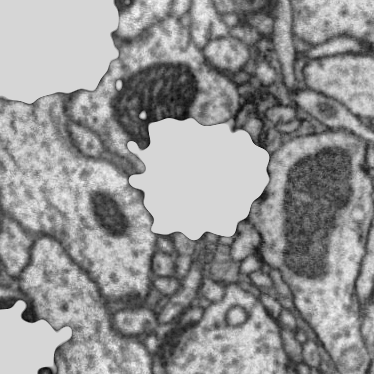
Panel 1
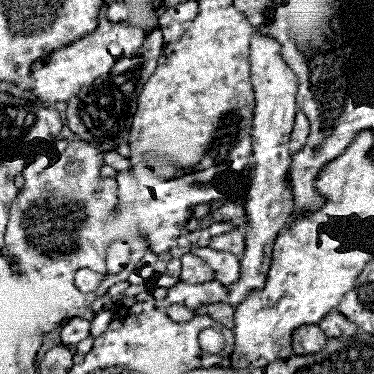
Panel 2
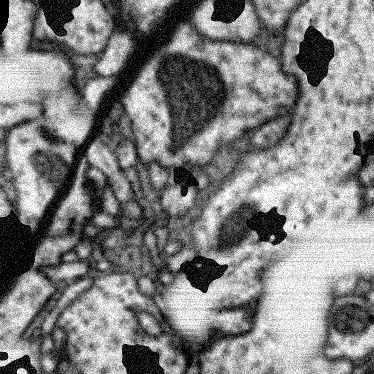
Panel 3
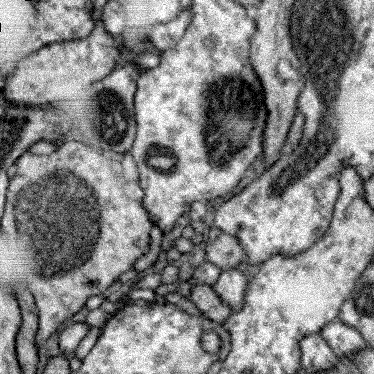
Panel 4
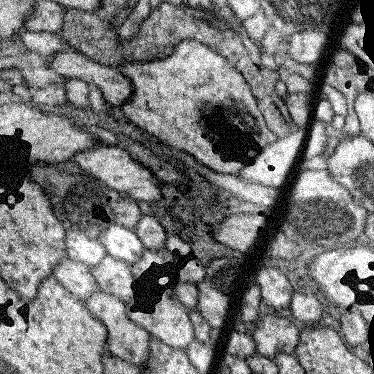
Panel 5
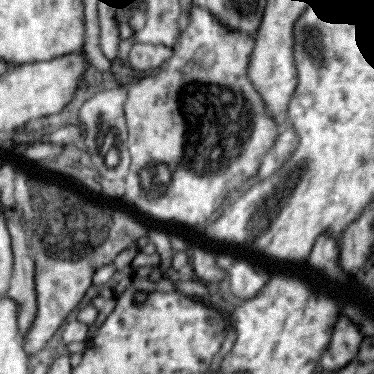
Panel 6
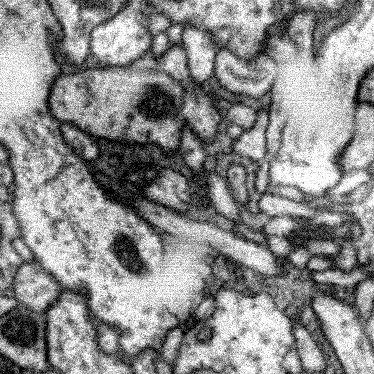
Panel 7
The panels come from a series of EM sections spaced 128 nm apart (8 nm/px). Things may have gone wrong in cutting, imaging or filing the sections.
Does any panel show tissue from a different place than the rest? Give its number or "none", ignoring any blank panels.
5

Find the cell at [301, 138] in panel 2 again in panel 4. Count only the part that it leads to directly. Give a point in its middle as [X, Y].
[294, 136]

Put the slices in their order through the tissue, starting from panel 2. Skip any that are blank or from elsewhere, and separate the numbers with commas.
2, 4, 6, 1, 3, 7

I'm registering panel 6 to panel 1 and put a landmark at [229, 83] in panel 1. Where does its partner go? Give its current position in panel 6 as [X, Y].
[138, 95]

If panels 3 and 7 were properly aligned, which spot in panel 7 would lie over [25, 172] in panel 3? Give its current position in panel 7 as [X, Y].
[358, 166]

